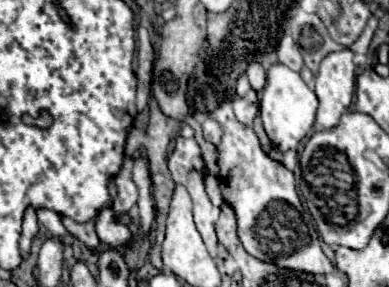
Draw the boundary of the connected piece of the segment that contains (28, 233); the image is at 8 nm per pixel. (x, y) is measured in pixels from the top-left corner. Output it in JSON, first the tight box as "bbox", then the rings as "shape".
{"bbox":[20,206,38,256],"shape":[[[28,206],[28,210],[24,210],[24,218],[22,218],[22,238],[20,238],[20,250],[22,256],[28,256],[30,246],[34,236],[38,234],[38,220],[36,220],[36,210],[32,206]]]}

